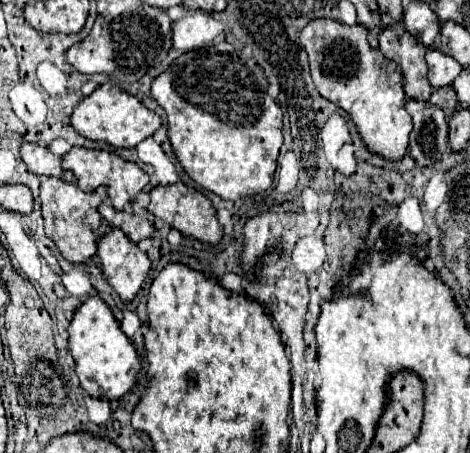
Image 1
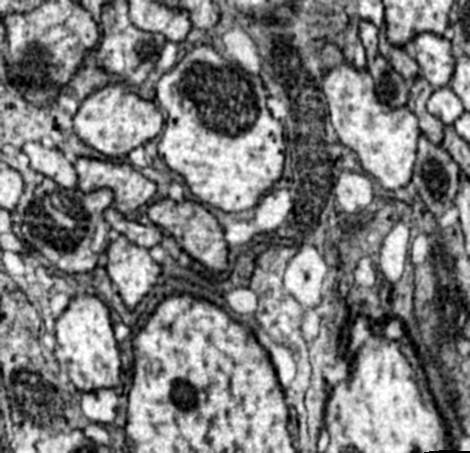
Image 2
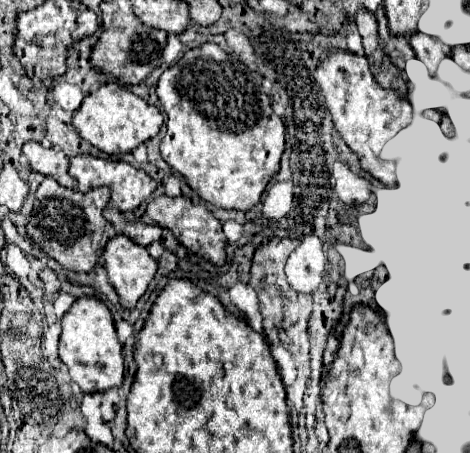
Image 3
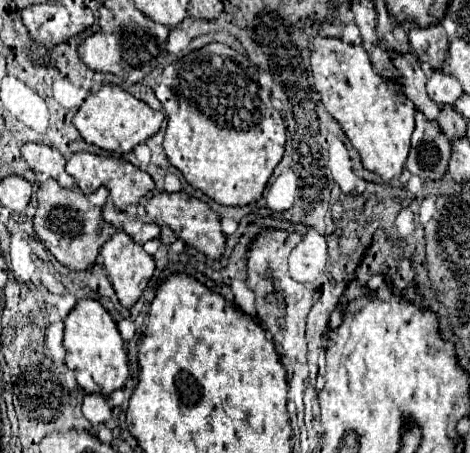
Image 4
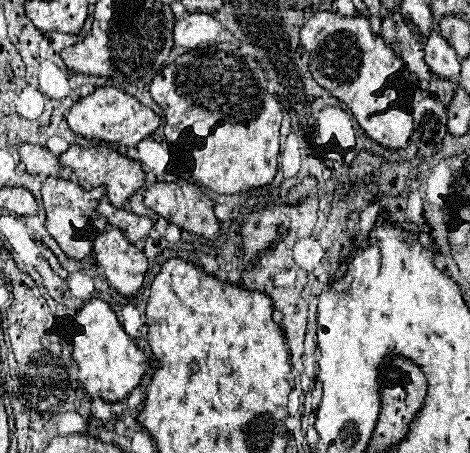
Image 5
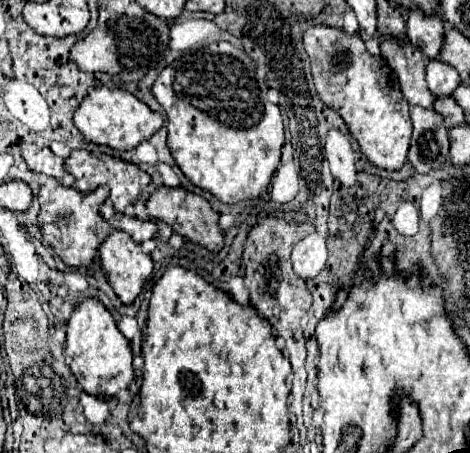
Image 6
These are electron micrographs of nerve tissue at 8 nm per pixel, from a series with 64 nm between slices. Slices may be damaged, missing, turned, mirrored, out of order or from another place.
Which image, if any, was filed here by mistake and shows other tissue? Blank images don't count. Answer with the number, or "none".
none

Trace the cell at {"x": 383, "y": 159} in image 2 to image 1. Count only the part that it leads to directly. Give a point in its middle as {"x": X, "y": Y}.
{"x": 370, "y": 88}

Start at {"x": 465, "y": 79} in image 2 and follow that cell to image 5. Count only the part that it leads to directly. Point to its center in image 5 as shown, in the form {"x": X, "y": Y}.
{"x": 457, "y": 31}

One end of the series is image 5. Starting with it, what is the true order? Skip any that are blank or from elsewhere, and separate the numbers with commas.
5, 1, 6, 4, 3, 2

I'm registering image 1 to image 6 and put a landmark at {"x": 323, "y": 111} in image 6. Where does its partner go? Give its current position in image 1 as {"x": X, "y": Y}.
{"x": 323, "y": 111}

